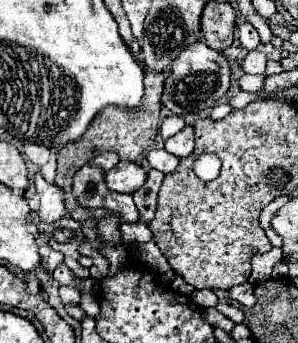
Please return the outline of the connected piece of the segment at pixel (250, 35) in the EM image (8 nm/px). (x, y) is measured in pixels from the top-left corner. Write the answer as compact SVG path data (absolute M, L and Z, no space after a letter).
M244 21L244 23L240 23L240 25L238 25L238 39L240 39L242 47L246 47L248 51L256 49L256 47L258 47L258 43L260 43L258 31L256 31L248 21Z

